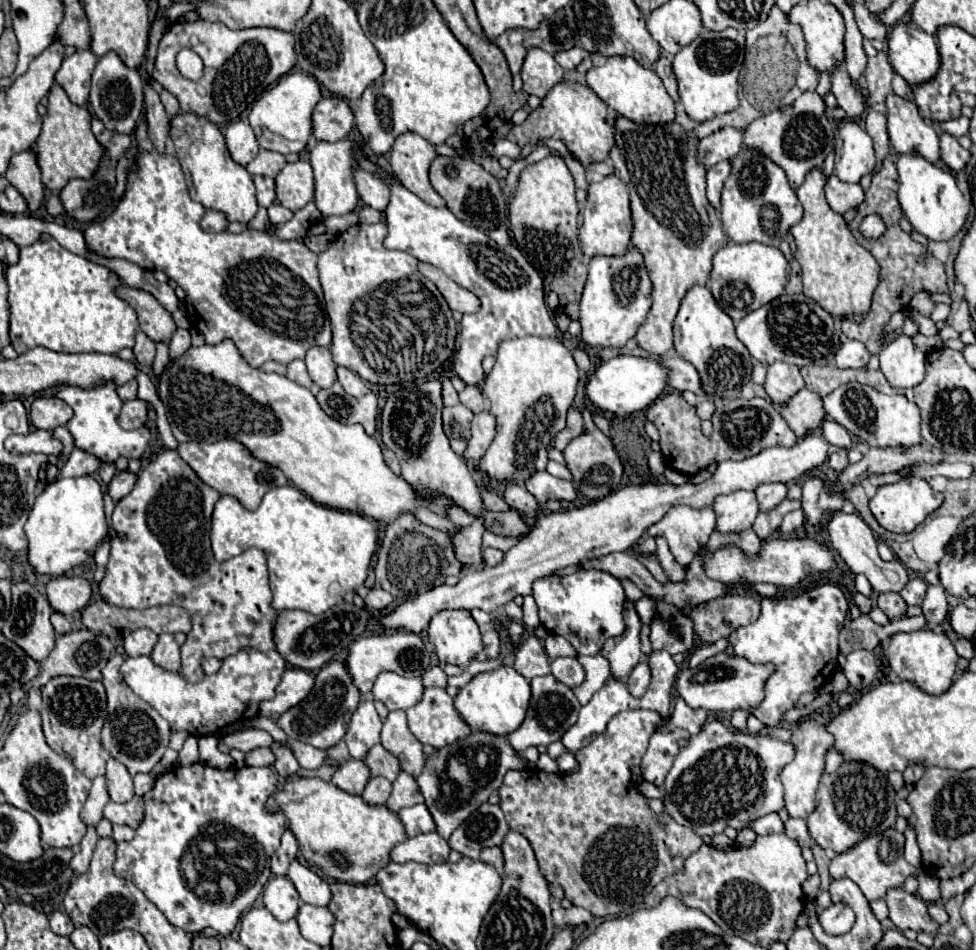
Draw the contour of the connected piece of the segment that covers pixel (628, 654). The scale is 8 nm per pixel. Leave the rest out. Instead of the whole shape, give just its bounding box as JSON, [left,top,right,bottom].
[603,600,643,680]

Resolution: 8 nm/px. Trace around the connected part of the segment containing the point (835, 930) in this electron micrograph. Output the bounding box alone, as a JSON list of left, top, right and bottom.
[819,904,855,934]

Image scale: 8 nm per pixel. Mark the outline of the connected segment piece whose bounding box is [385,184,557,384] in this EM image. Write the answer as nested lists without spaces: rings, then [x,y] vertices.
[[[401,184],[393,186],[391,200],[385,210],[385,218],[387,218],[387,228],[389,228],[389,234],[385,238],[387,248],[409,252],[417,260],[429,262],[429,264],[441,268],[453,282],[471,290],[481,302],[481,308],[477,312],[465,314],[461,320],[461,336],[459,336],[461,344],[459,344],[459,350],[455,356],[455,372],[459,374],[459,378],[465,384],[479,384],[485,378],[481,362],[485,356],[497,354],[497,344],[501,340],[507,340],[513,336],[527,336],[527,334],[533,334],[533,336],[555,336],[557,334],[555,316],[545,304],[543,278],[513,244],[499,246],[499,254],[497,254],[497,244],[493,240],[489,240],[489,236],[485,232],[461,222],[459,218],[455,218],[449,212],[449,208],[433,208],[433,206],[425,204],[421,198],[417,198],[413,192],[409,192]]]

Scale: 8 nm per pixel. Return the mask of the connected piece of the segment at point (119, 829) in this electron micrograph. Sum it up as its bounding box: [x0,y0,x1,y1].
[113,824,135,842]

